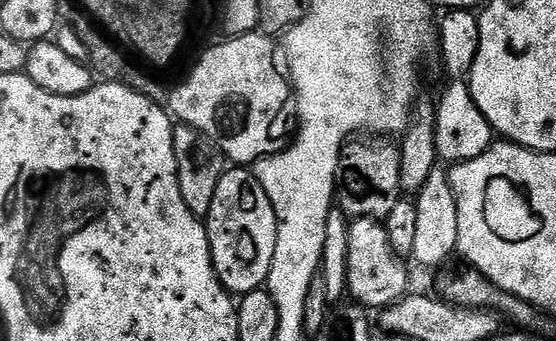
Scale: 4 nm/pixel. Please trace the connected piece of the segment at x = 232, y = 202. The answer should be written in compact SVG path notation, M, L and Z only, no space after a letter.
M232 167L223 173L210 203L206 228L216 274L229 293L243 295L267 282L274 263L276 214L268 190L258 183L251 168Z

